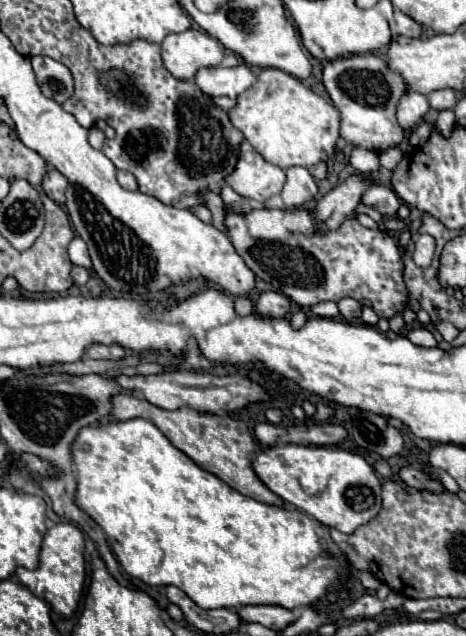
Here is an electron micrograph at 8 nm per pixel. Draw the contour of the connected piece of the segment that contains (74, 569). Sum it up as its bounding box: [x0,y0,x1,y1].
[16,522,86,618]

